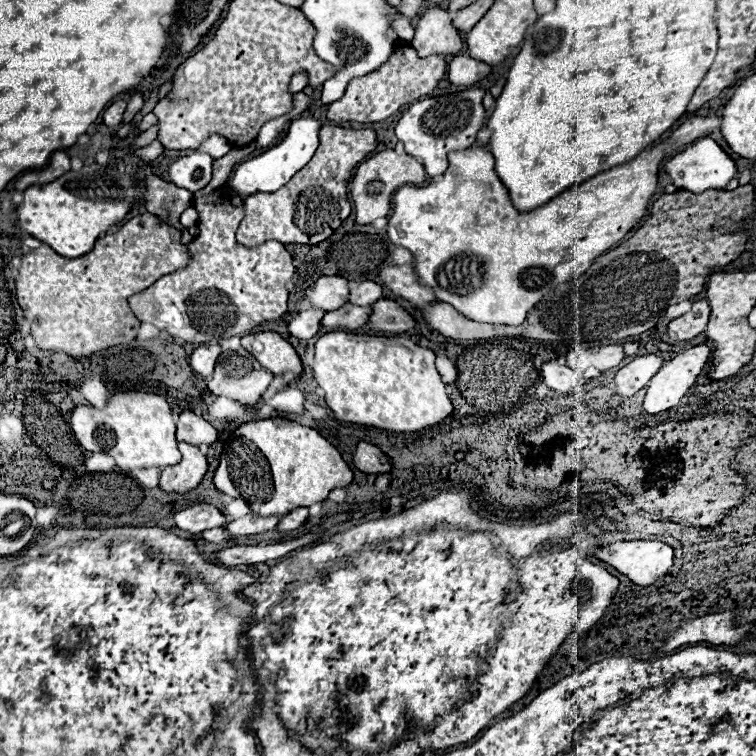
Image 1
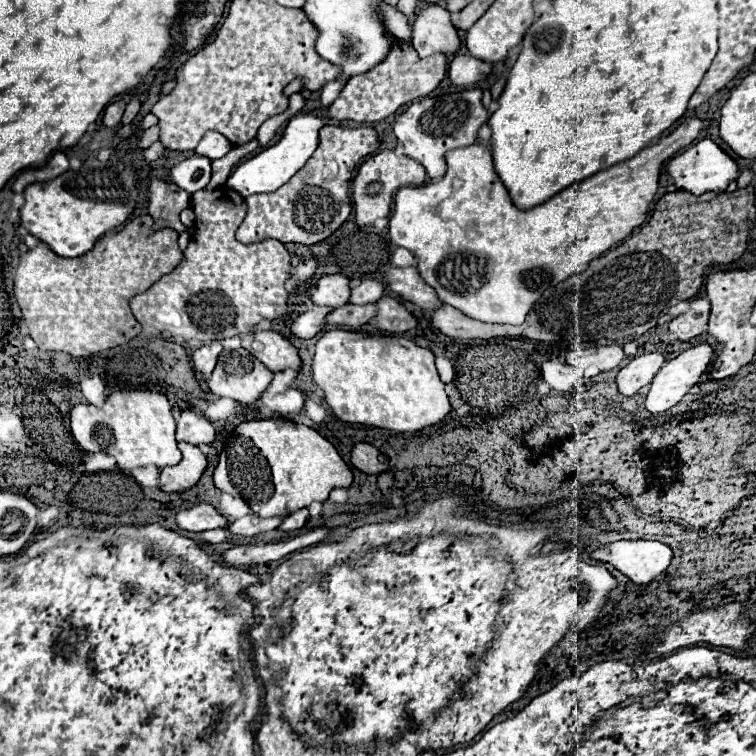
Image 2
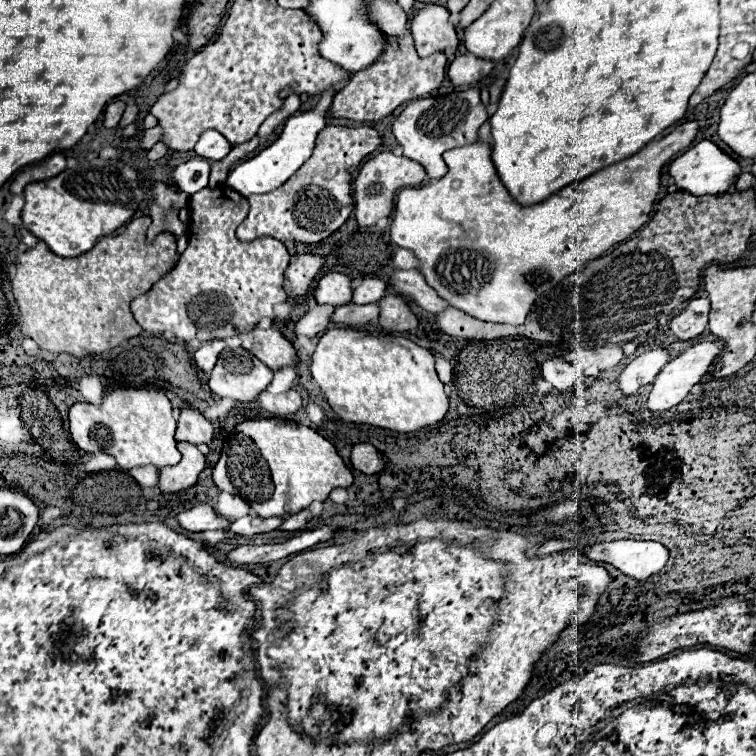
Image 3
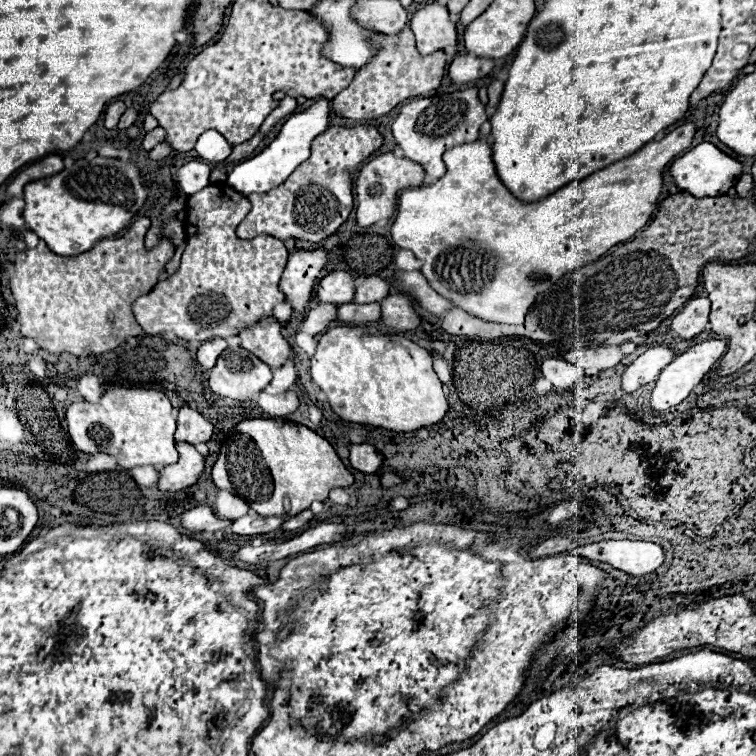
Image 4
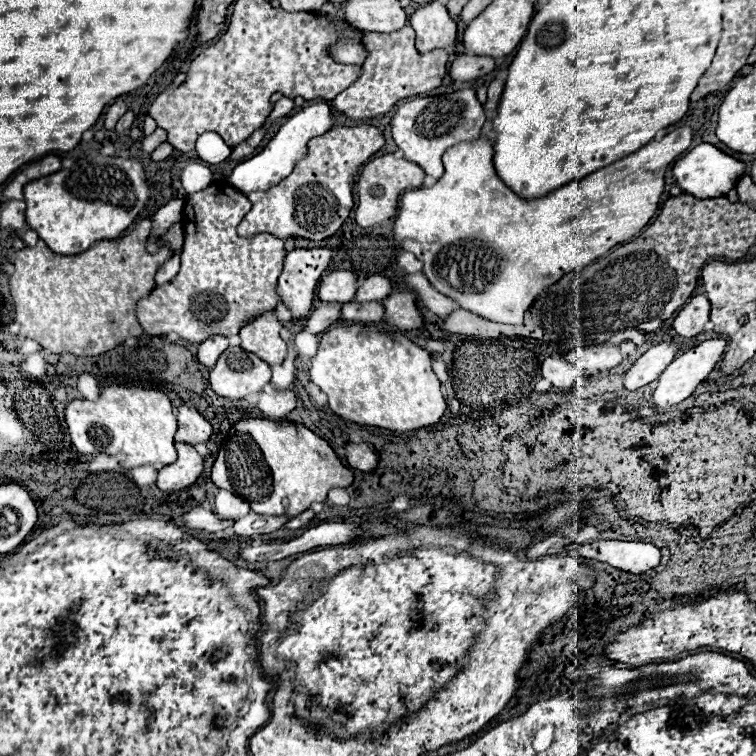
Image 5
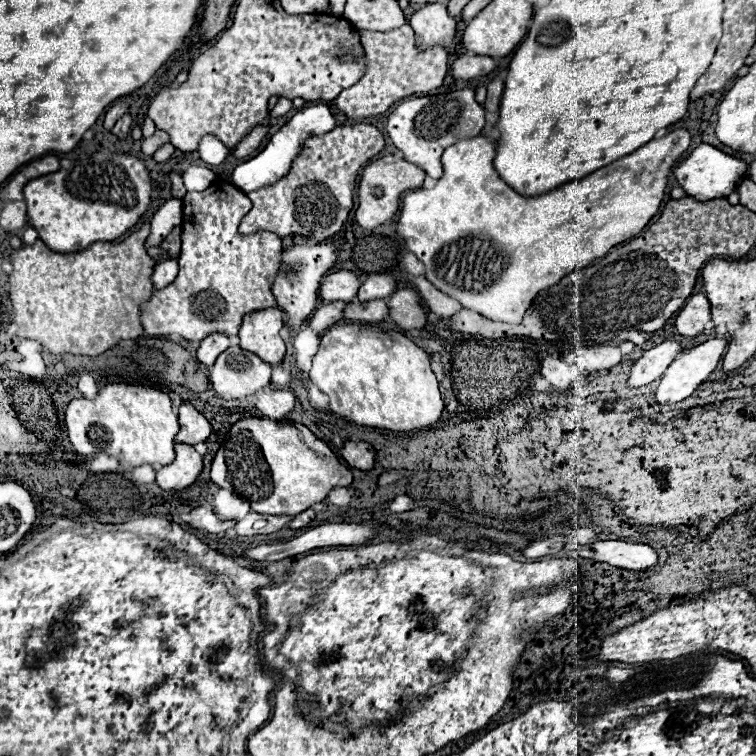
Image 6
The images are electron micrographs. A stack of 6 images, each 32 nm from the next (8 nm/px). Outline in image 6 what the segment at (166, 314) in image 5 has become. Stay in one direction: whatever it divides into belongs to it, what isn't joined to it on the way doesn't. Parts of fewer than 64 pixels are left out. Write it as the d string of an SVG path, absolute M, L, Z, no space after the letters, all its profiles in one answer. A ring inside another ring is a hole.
M214 180L204 192L188 192L184 198L184 222L182 222L182 250L180 250L180 272L172 284L156 290L148 302L142 304L140 322L148 336L178 334L184 340L200 342L208 334L238 334L246 314L276 306L272 294L272 282L280 268L282 240L272 232L256 232L250 236L238 234L238 224L252 208L252 202L244 192L234 188L228 180Z

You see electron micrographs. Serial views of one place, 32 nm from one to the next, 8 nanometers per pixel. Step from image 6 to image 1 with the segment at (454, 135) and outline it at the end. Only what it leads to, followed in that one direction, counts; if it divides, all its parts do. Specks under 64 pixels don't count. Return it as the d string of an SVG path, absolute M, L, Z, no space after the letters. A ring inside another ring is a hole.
M474 88L412 104L396 124L396 136L404 142L406 154L422 162L430 176L444 174L448 168L448 152L464 150L474 144L476 134L482 128L486 116L486 110L482 106L484 94L486 92L482 88Z

